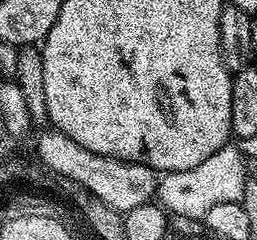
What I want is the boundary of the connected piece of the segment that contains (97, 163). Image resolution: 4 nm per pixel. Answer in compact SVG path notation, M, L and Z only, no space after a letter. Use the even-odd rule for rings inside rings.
M47 128L36 140L35 150L39 153L38 161L43 166L47 165L56 179L64 177L66 180L75 181L81 188L87 189L98 200L107 204L109 209L126 212L156 197L156 171L142 166L139 162L122 162L116 158L101 156L97 152L89 152L54 128Z

